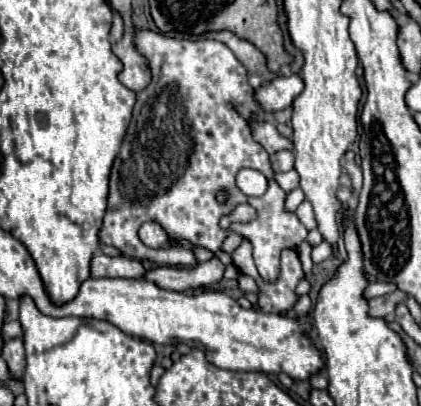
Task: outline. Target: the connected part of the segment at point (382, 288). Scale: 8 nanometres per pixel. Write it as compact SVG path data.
M374 281L374 283L370 283L368 285L368 293L366 293L366 297L378 297L378 295L386 295L386 293L390 293L392 289L396 289L396 285L394 283L382 283L382 281Z

